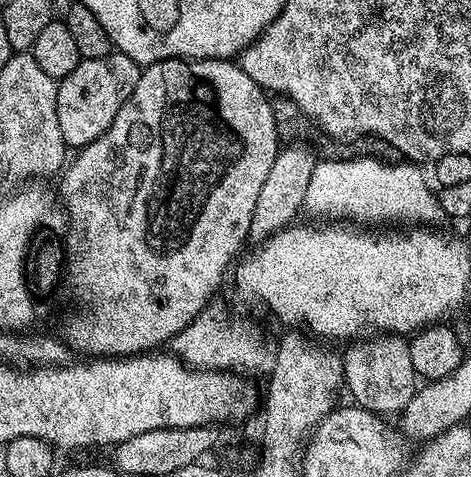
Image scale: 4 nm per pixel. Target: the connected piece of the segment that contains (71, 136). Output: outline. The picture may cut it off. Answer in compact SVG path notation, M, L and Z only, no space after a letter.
M115 50L105 58L80 59L77 70L58 81L57 122L61 125L61 134L68 149L84 148L113 126L117 110L125 106L129 94L133 94L133 86L137 86L140 71L140 65L135 64L133 58Z

